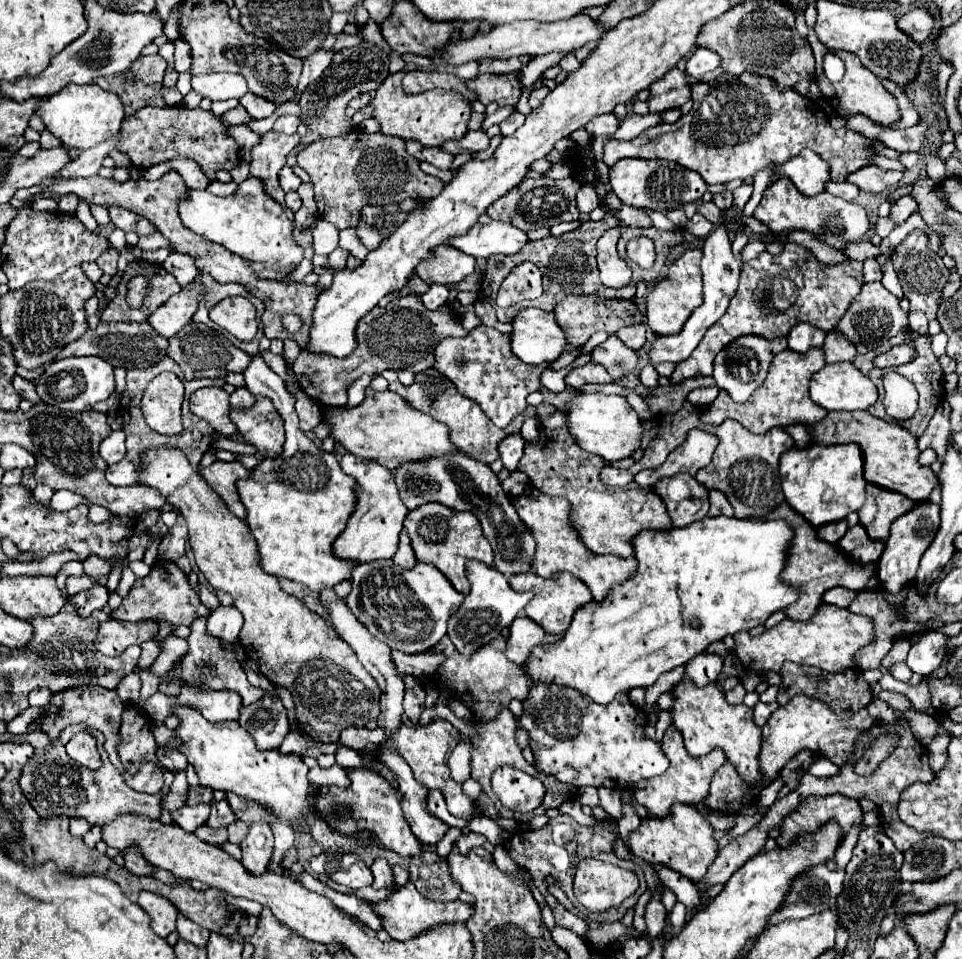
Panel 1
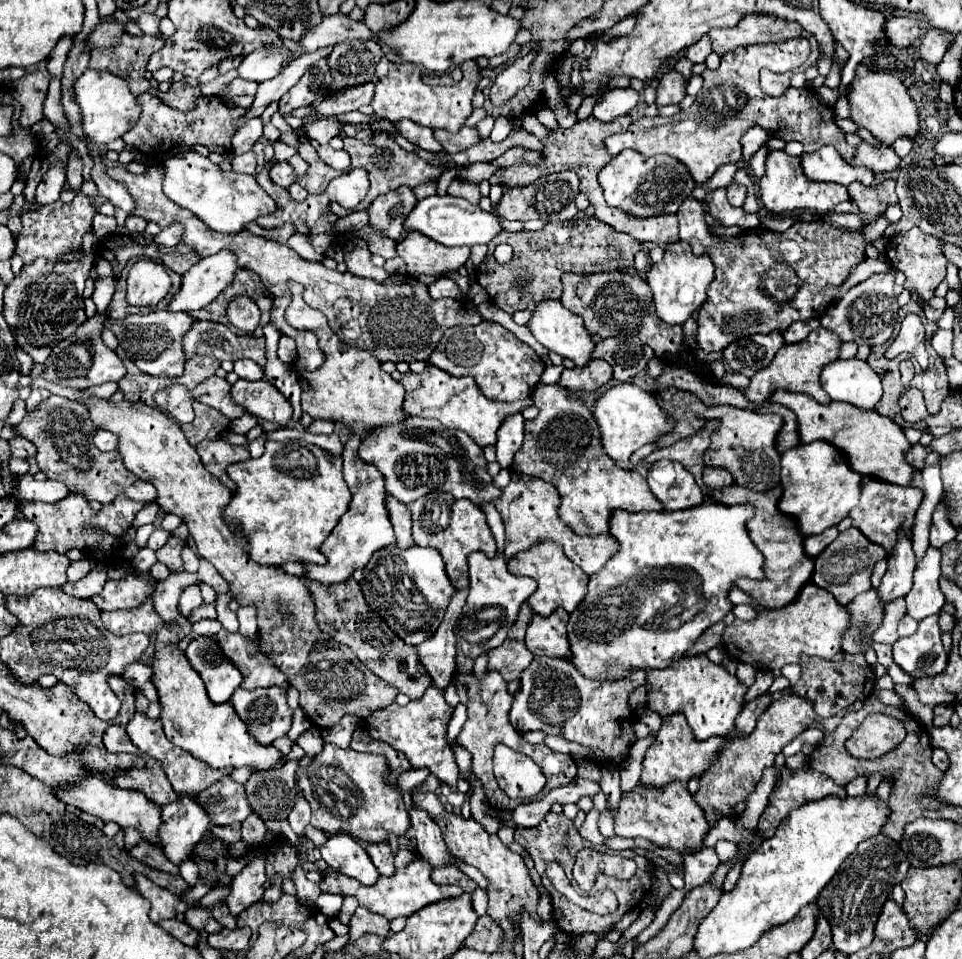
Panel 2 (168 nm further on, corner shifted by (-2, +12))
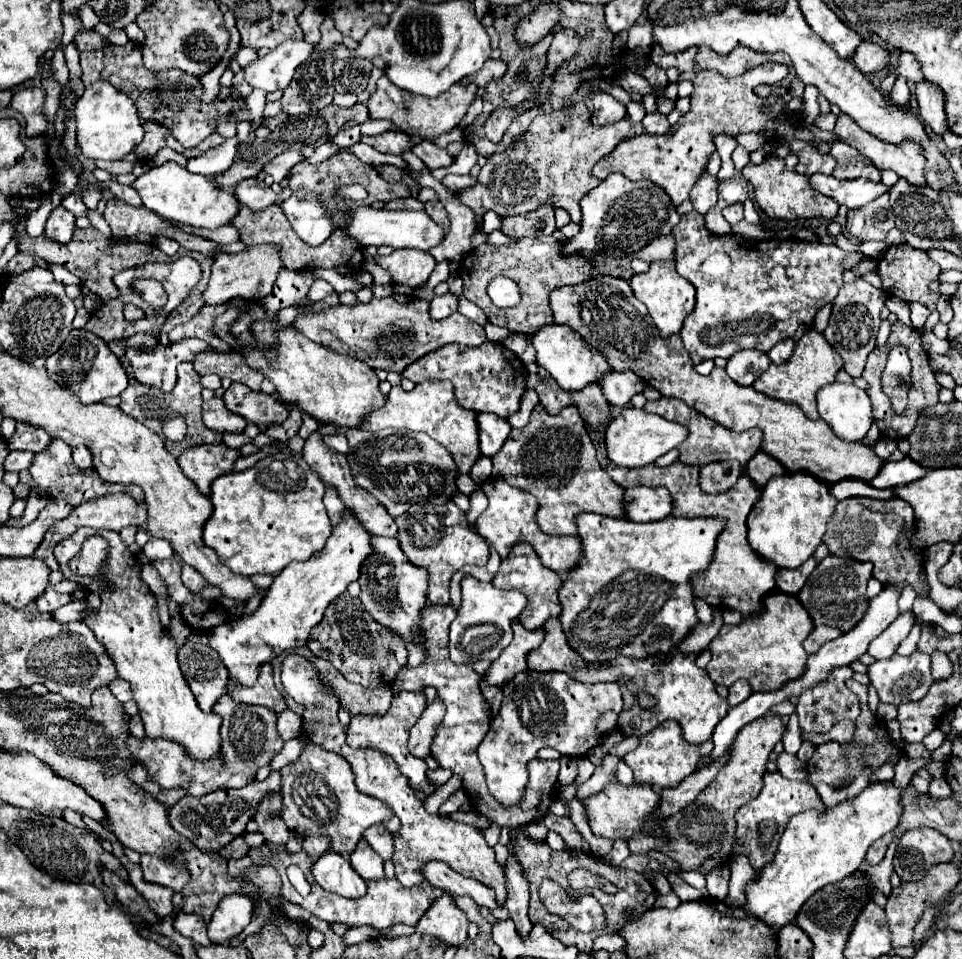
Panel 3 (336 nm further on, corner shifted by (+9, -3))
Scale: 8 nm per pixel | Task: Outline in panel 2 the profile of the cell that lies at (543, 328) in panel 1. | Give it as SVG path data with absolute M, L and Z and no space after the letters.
M542 301L536 305L532 319L528 323L532 335L536 337L538 343L542 343L548 351L558 353L564 359L574 361L576 367L586 367L592 361L592 353L594 353L594 339L588 333L588 329L584 327L584 321L580 315L568 311L564 305L560 305L560 301Z

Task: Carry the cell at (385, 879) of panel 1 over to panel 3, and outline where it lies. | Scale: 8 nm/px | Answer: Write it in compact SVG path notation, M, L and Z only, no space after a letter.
M365 838L359 840L355 852L349 858L353 870L367 882L375 882L375 880L383 880L383 860L381 856L369 846L369 842Z

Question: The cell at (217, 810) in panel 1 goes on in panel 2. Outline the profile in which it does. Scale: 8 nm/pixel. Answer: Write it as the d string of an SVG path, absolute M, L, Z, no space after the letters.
M224 777L200 791L194 801L198 801L198 805L208 813L212 825L242 823L252 813L246 799L246 787L232 777Z

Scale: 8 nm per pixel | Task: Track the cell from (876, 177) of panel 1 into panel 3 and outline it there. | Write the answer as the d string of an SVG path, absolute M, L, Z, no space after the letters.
M835 142L829 152L837 160L837 168L833 170L833 176L839 180L853 180L853 178L867 178L873 182L881 182L881 172L861 156L855 148L843 142Z

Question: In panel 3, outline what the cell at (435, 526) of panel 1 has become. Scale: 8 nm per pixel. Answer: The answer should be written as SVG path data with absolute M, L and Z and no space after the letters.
M453 502L439 506L439 510L425 514L405 512L395 518L399 526L399 544L409 562L427 568L429 572L429 590L427 598L431 604L449 604L449 580L463 564L483 566L489 558L489 544L471 530L465 512L459 510Z

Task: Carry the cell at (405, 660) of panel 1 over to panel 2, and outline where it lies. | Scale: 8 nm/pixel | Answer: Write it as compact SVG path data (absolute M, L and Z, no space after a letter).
M468 587L454 593L450 599L450 605L446 609L444 621L430 637L430 641L424 641L418 645L418 657L428 667L428 673L438 689L446 689L446 685L452 681L452 675L456 671L456 637L454 637L454 623L462 613L462 607L468 597Z

